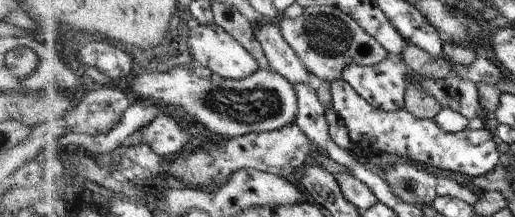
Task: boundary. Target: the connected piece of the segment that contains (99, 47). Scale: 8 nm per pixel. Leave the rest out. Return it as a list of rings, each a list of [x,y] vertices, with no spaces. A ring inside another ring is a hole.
[[[92,42],[92,44],[87,44],[83,48],[68,47],[77,51],[78,55],[81,57],[83,66],[96,66],[110,79],[120,79],[125,83],[132,75],[134,75],[134,58],[132,58],[128,52],[122,51],[122,48],[118,48],[118,46],[110,44],[110,42]]]

